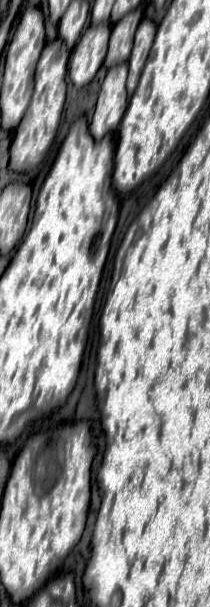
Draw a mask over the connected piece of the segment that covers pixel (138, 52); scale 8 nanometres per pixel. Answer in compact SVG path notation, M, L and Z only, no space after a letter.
M144 17L142 23L138 25L138 31L136 31L136 37L134 37L134 47L132 47L132 53L130 53L130 59L128 59L128 83L126 83L126 89L128 89L130 95L136 89L136 83L138 83L140 73L142 73L144 61L146 61L146 57L150 53L150 47L152 47L154 35L156 35L156 25L148 17Z

